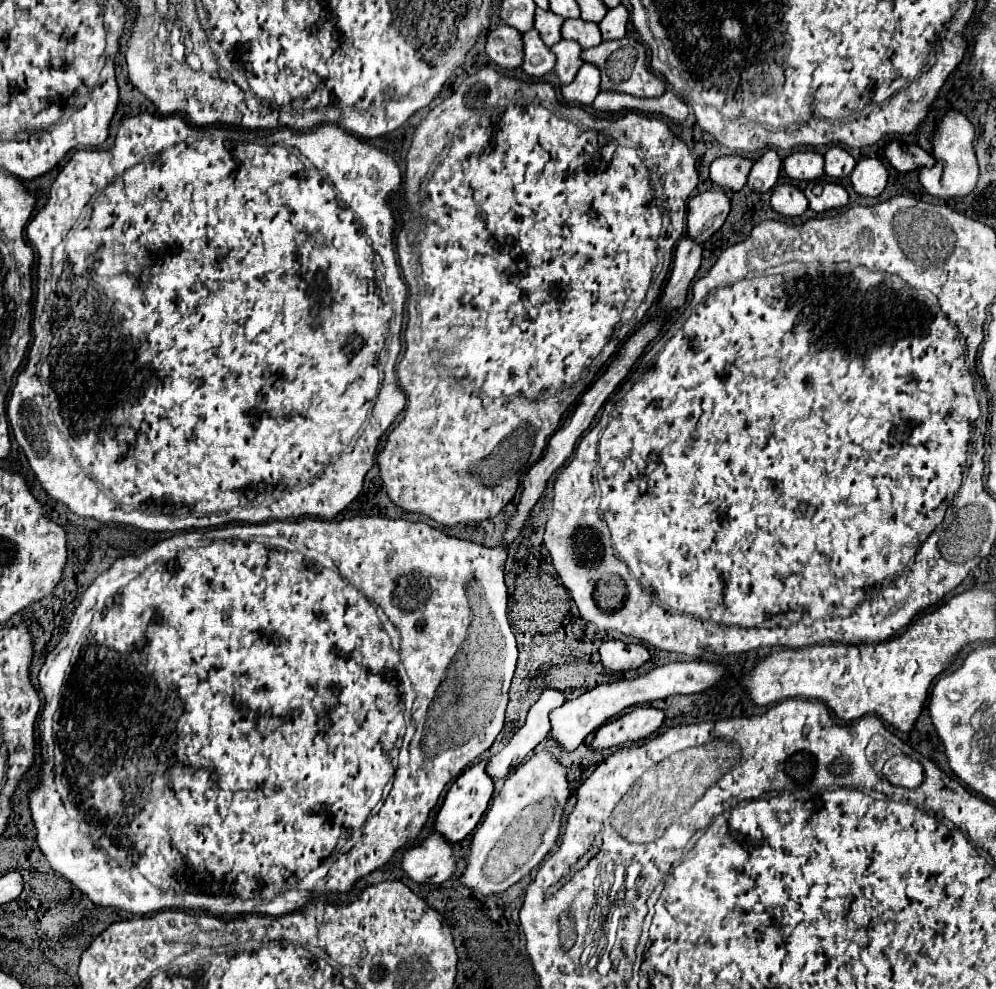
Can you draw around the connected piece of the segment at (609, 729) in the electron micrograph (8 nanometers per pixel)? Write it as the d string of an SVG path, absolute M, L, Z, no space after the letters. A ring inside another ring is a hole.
M634 707L622 717L608 721L596 731L596 737L592 741L592 751L622 747L628 743L642 741L662 725L662 719L664 719L664 711L660 709Z

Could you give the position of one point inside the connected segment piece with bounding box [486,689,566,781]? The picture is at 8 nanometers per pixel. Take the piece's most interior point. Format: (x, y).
(537, 726)

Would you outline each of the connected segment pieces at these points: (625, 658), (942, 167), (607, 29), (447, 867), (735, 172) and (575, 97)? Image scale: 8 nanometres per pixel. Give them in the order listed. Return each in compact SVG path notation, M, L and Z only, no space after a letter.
M610 639L600 645L600 657L608 671L622 673L622 671L632 671L642 667L650 659L650 653L640 643L626 645L618 639Z
M958 111L946 113L946 117L936 125L936 135L932 139L936 157L936 165L932 169L920 169L920 183L924 185L928 195L950 199L950 197L966 197L978 181L978 161L974 155L974 125L966 119L966 115Z
M624 5L610 9L606 13L606 17L602 19L602 23L598 25L602 31L602 41L612 41L612 39L620 39L626 35L626 23L628 23L628 11Z
M430 833L422 845L404 851L400 867L414 883L438 885L450 879L456 869L454 845L444 841L442 835Z
M718 157L710 165L710 181L722 189L740 191L746 185L752 161L744 157Z
M584 63L576 75L576 79L570 85L562 87L562 97L568 103L578 103L584 107L590 107L596 99L596 93L600 91L600 71L596 65Z

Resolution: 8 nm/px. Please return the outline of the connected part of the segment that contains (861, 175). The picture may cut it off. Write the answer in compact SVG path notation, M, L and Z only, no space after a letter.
M862 159L854 167L852 187L862 197L878 197L888 183L888 169L880 159Z

